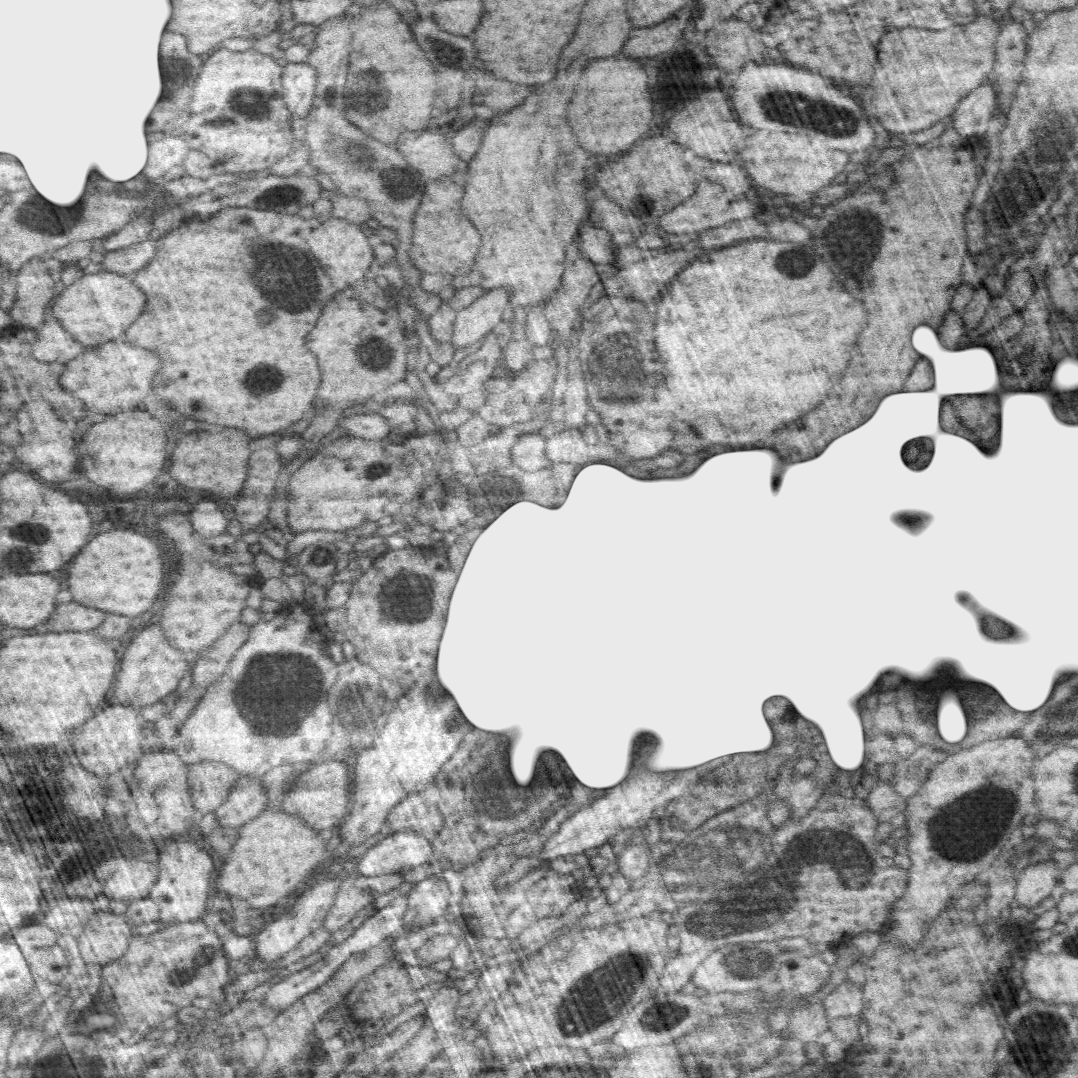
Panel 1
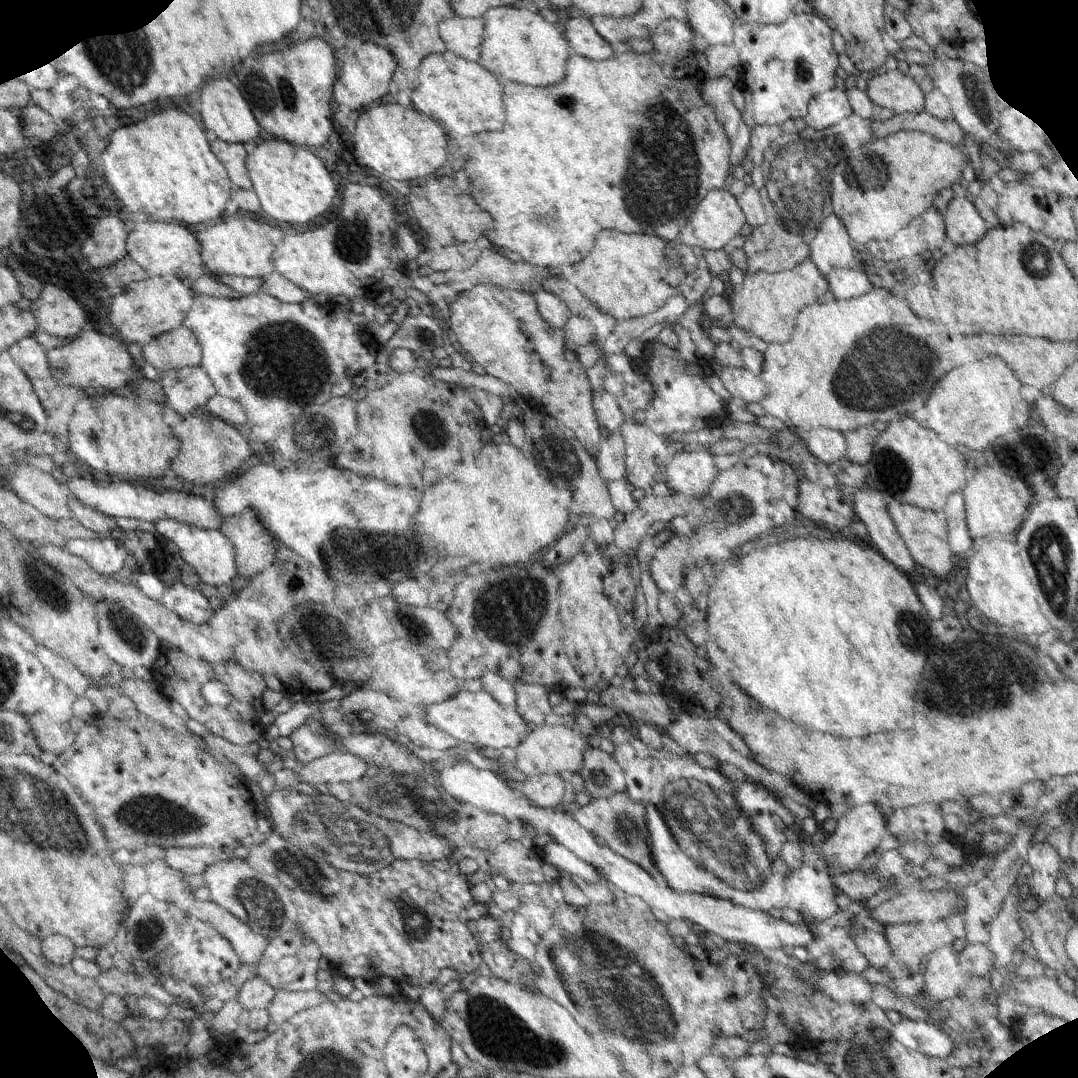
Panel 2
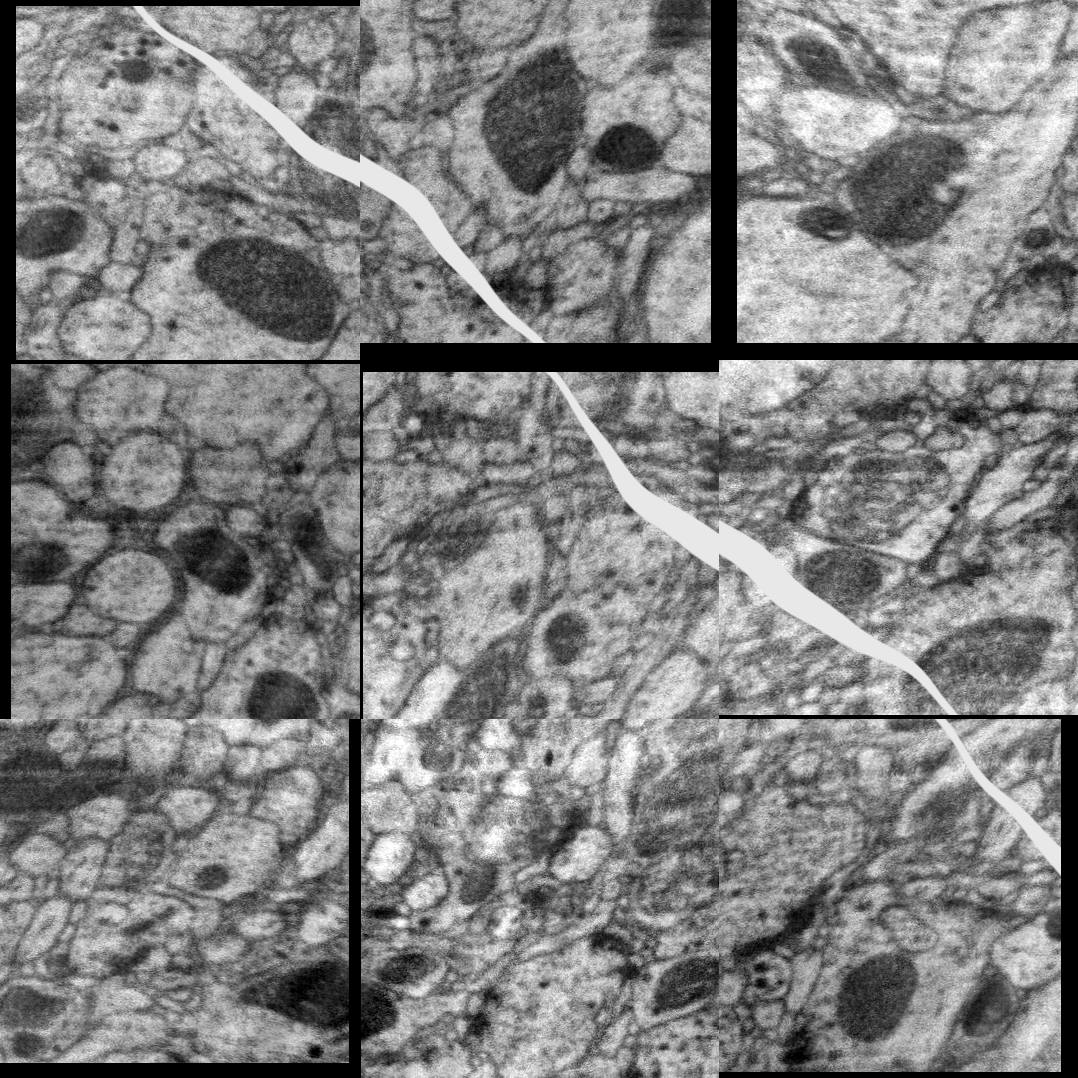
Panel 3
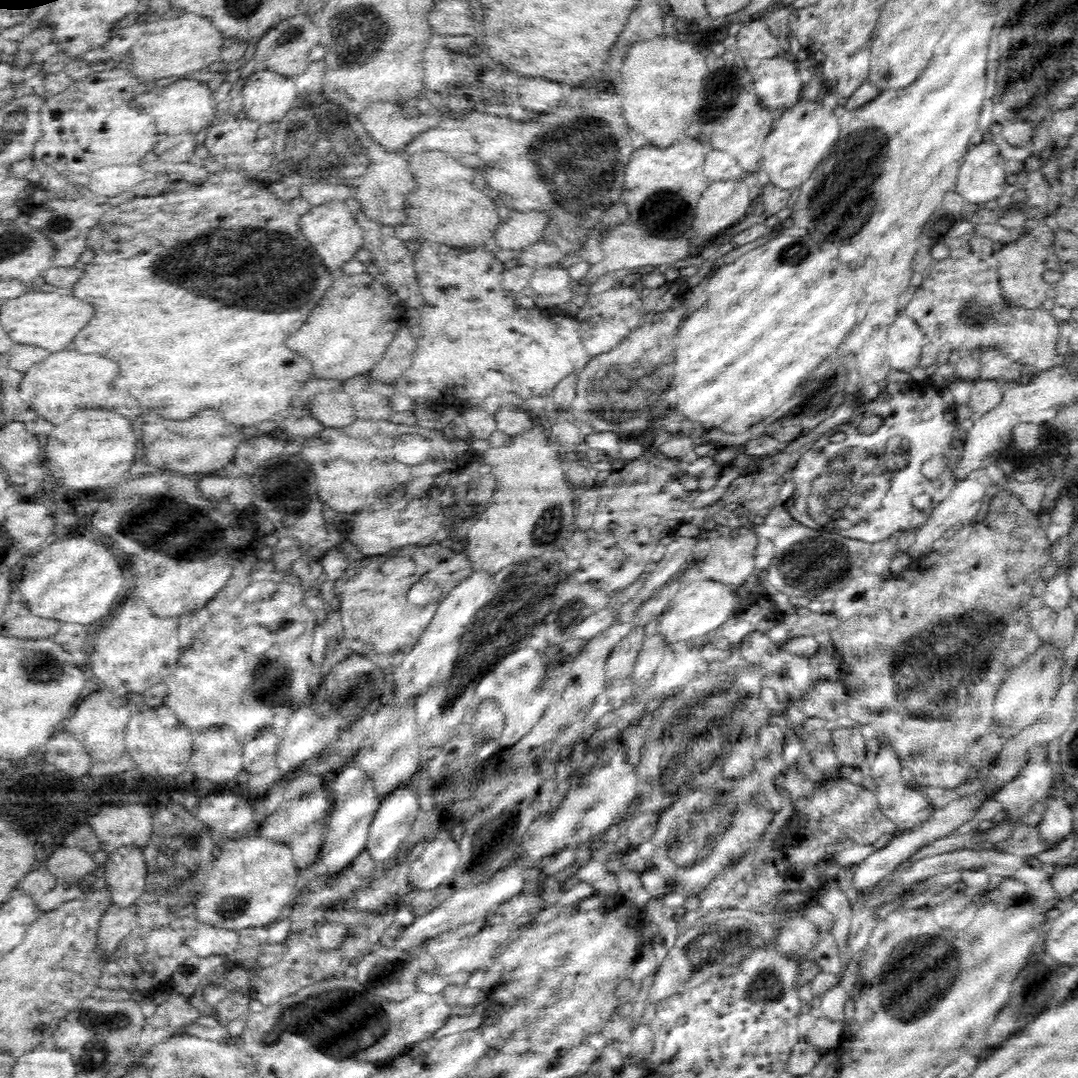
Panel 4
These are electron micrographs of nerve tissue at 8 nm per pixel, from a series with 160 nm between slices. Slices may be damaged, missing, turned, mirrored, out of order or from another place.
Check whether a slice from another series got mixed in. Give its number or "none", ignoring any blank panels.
none

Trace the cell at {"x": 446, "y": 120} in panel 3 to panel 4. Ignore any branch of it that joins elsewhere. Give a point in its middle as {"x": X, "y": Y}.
{"x": 455, "y": 142}

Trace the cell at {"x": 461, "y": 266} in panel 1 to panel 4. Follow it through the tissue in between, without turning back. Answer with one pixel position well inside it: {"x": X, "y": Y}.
{"x": 450, "y": 210}

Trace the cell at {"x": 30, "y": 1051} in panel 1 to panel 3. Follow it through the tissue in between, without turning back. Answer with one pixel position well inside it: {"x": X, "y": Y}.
{"x": 53, "y": 916}

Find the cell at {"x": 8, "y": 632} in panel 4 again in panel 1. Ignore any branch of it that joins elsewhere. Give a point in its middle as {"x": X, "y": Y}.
{"x": 67, "y": 617}

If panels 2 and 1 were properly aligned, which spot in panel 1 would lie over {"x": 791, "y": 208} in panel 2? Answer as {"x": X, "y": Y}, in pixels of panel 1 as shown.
{"x": 360, "y": 167}

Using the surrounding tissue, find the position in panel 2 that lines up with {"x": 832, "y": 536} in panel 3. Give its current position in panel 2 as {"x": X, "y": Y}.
{"x": 657, "y": 799}

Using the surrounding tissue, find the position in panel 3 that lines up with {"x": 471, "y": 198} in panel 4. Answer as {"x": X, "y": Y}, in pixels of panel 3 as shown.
{"x": 443, "y": 185}

